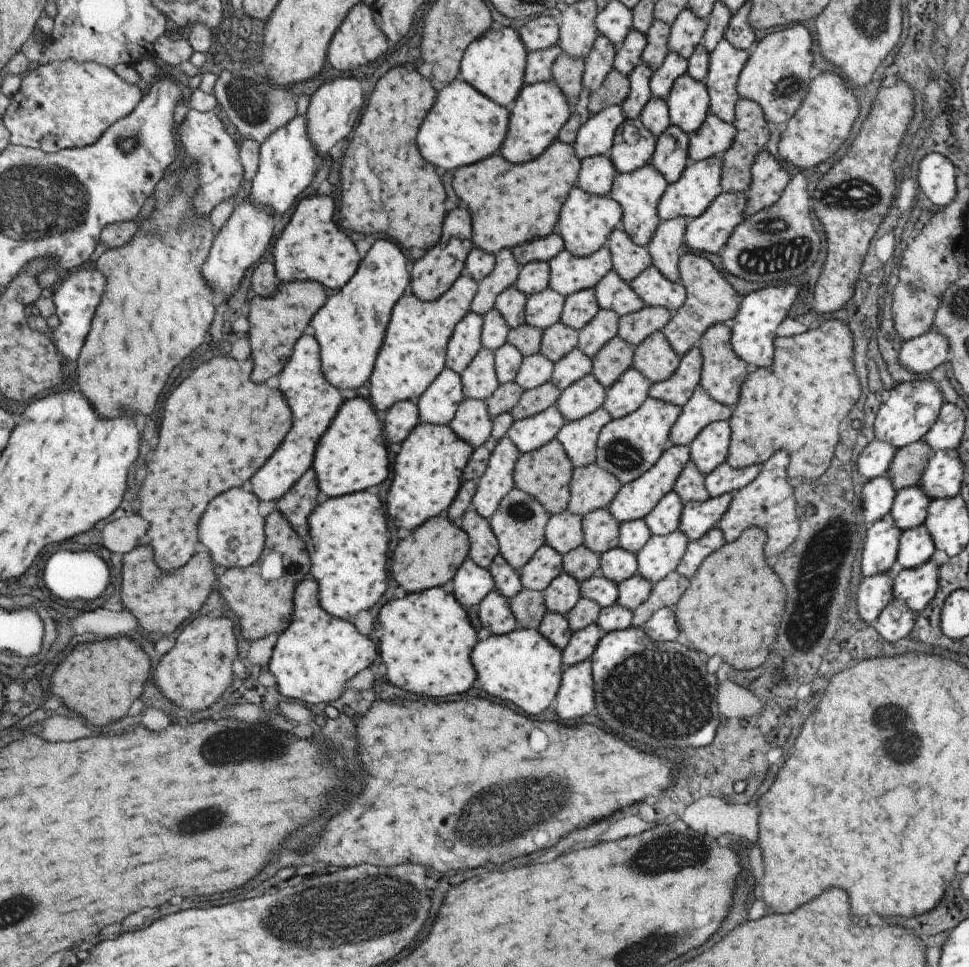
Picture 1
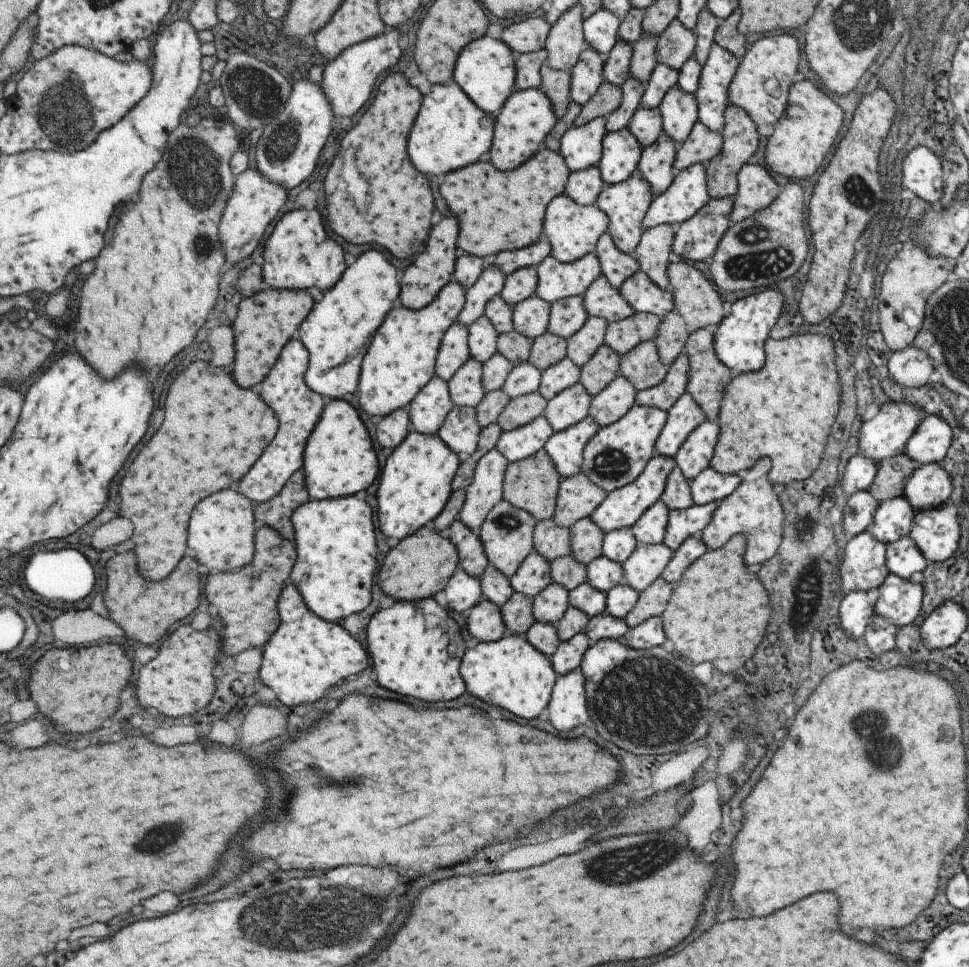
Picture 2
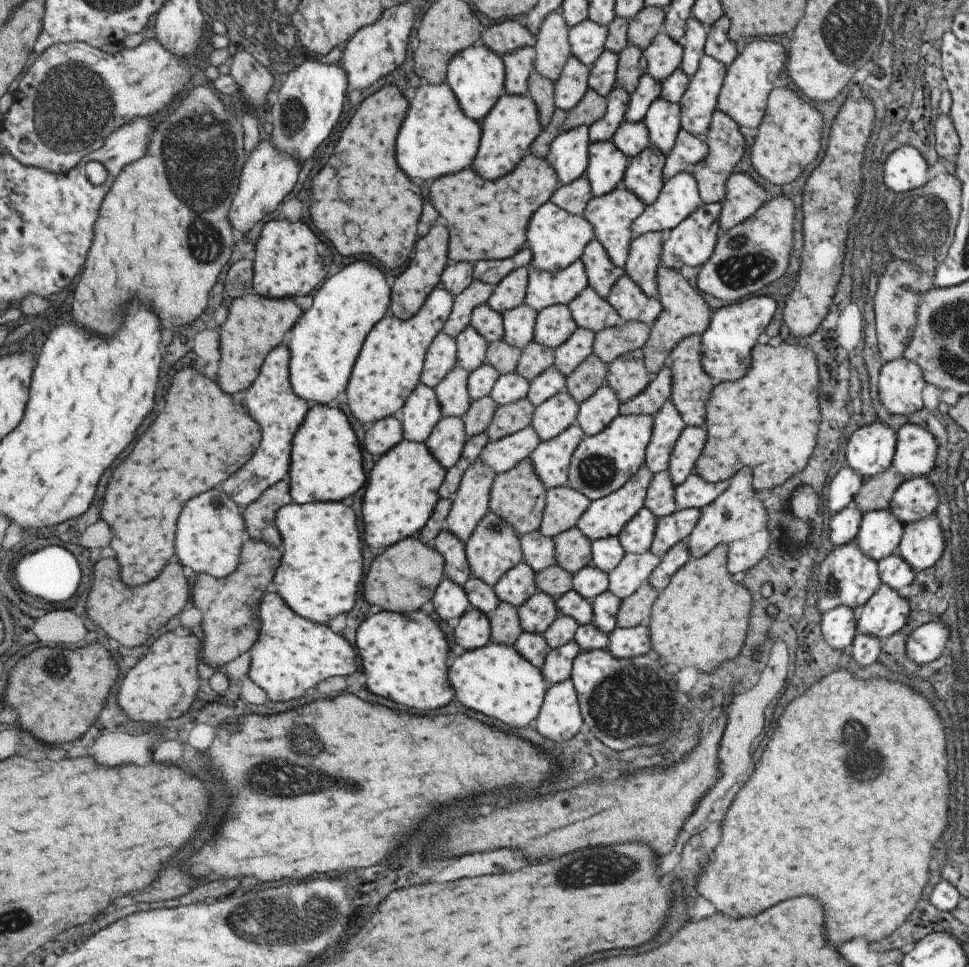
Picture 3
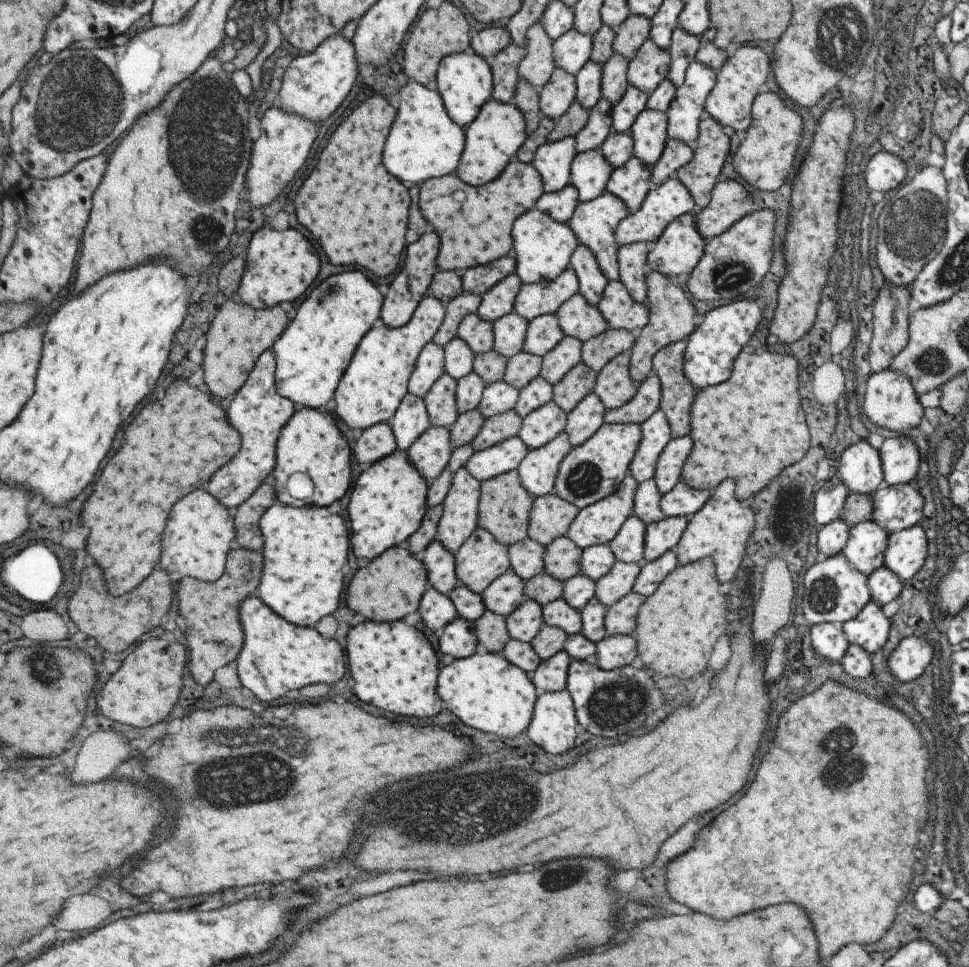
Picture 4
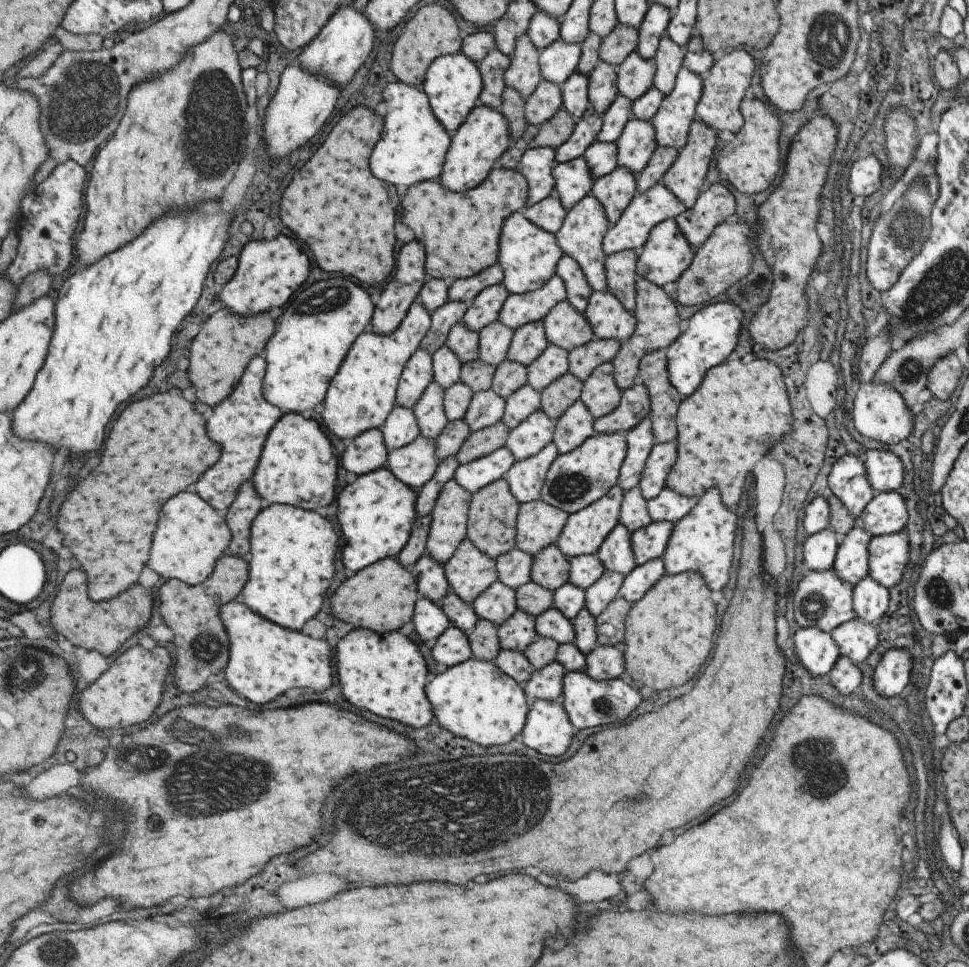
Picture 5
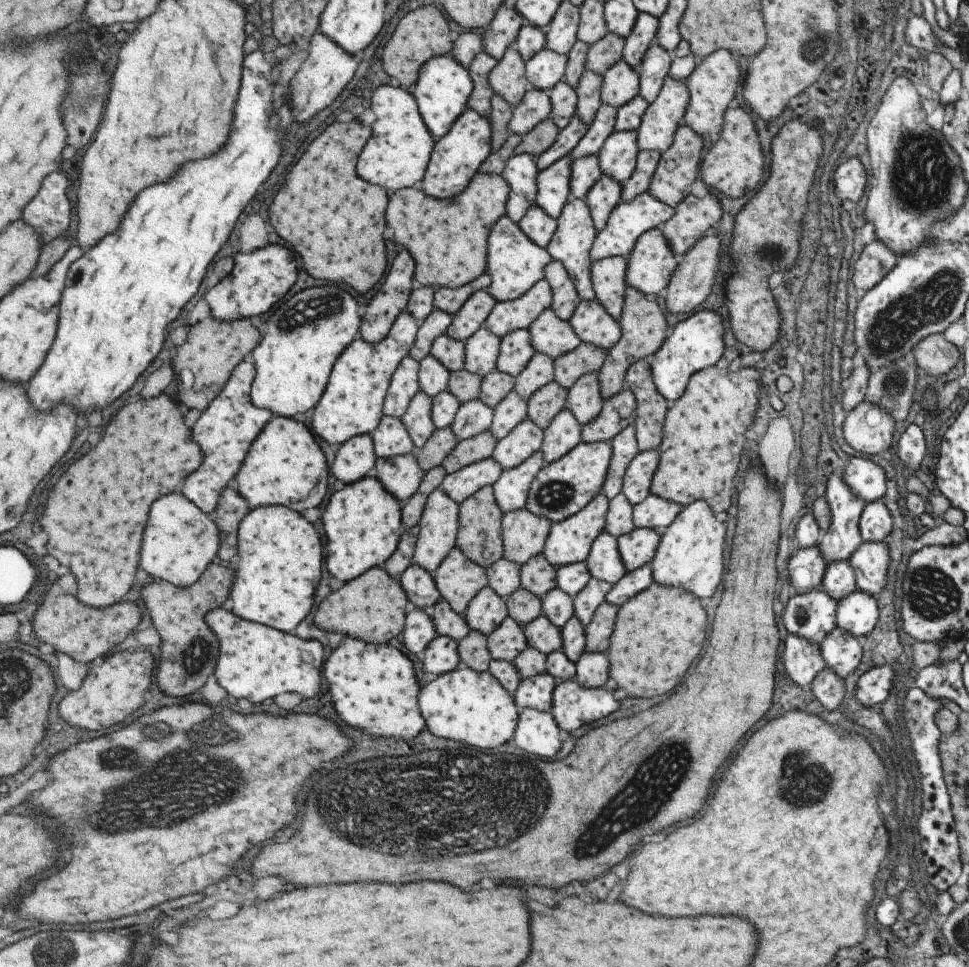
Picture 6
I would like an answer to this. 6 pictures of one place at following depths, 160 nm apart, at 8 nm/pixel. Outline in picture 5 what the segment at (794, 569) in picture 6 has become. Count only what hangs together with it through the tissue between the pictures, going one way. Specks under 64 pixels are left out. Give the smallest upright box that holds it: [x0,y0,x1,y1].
[803,526,837,571]

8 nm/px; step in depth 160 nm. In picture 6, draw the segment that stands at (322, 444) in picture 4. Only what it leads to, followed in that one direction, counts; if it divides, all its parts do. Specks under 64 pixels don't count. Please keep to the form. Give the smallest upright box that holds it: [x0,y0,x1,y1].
[234,418,327,512]

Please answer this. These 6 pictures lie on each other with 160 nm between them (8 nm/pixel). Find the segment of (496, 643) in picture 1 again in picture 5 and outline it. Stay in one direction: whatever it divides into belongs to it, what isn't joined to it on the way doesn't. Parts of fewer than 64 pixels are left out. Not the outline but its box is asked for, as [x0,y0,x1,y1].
[424,656,530,746]

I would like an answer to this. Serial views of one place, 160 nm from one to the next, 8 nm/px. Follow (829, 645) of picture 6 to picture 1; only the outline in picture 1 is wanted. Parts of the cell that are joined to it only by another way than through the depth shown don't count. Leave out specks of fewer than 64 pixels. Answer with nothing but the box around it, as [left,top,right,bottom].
[891,561,939,614]

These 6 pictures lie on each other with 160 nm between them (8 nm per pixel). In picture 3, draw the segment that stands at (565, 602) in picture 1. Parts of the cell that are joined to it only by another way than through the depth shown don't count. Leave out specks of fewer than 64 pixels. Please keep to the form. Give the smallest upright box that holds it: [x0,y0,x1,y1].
[516,591,557,635]

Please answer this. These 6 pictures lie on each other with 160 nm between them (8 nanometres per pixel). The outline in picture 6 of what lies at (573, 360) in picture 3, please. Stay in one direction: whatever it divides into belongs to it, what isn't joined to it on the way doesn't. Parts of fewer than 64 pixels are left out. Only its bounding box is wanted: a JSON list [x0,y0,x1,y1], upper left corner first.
[512,353,553,400]

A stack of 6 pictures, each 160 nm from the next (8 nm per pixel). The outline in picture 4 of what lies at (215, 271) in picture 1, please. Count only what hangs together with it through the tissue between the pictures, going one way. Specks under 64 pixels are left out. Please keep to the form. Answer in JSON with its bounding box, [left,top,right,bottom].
[245,102,317,208]

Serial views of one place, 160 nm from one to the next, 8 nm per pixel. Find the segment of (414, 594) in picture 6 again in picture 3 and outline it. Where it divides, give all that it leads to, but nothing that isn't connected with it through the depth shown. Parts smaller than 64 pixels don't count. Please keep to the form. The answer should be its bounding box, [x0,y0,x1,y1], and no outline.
[431,528,471,586]

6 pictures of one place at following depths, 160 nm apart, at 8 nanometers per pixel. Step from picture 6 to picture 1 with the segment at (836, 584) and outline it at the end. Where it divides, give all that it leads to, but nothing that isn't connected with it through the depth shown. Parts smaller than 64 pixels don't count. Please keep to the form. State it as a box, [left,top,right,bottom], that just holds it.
[883,484,930,532]

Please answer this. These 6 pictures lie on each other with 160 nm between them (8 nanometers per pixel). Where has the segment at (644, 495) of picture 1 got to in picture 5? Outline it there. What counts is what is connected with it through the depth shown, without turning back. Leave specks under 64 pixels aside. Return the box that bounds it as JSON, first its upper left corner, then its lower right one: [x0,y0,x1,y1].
[555,483,625,559]

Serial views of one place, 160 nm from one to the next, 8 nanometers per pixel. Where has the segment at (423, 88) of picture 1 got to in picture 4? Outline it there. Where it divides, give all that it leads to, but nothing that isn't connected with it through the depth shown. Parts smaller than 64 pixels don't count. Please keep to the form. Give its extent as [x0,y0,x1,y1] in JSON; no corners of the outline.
[295,94,409,276]

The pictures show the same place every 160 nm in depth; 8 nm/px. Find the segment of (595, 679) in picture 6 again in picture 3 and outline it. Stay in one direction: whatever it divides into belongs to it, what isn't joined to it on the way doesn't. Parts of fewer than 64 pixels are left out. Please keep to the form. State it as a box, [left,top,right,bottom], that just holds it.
[606,625,651,658]

